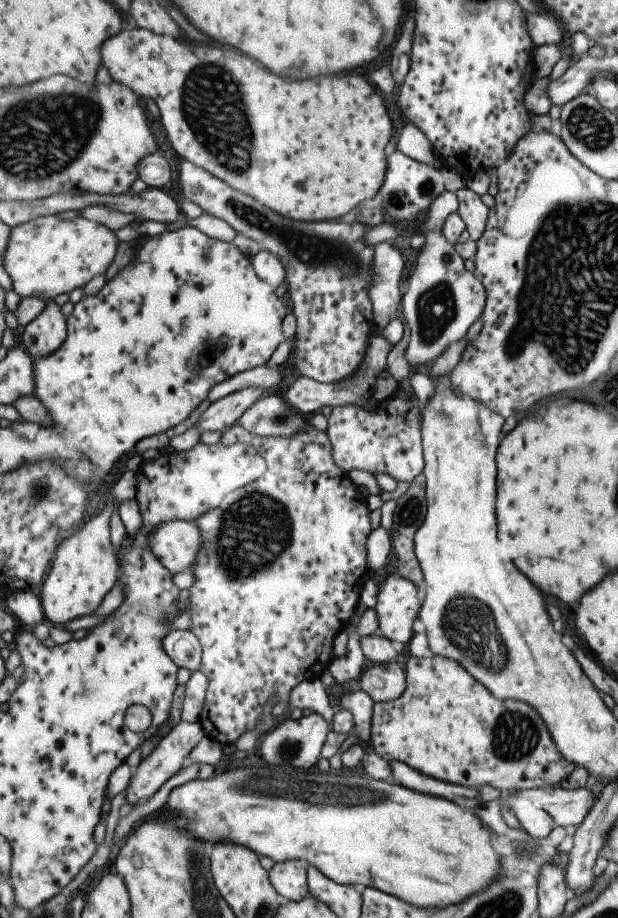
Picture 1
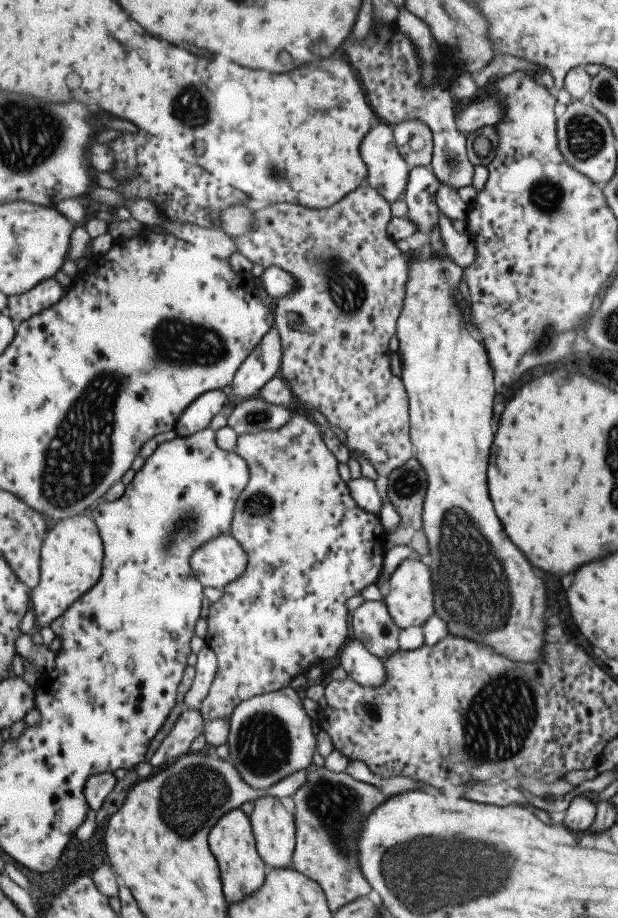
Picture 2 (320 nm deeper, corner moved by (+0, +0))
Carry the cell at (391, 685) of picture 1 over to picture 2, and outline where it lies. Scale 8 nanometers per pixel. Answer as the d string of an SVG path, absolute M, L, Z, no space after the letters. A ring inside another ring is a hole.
M348 638L339 648L338 666L362 687L378 687L385 678L382 660L373 656L357 638Z

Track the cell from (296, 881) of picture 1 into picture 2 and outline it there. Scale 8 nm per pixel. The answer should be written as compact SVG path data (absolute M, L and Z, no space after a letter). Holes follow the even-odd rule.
M271 795L257 797L249 818L256 851L267 868L291 866L294 818L279 799Z

